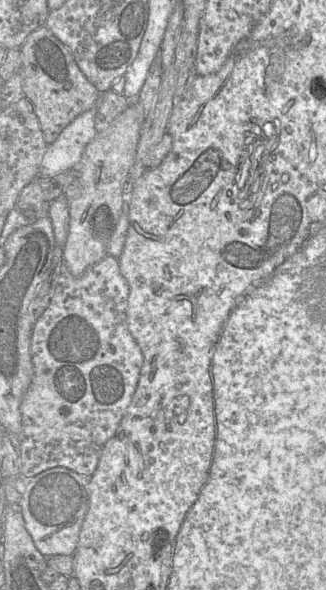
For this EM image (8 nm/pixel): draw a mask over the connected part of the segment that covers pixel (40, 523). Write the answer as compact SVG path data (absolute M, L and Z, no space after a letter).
M52 467L28 479L19 503L24 523L36 548L45 557L73 555L89 505L90 477L66 467Z

